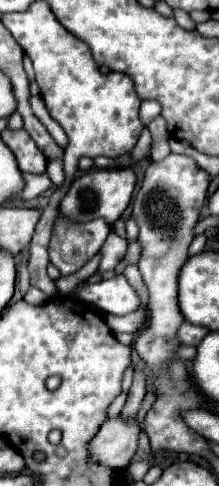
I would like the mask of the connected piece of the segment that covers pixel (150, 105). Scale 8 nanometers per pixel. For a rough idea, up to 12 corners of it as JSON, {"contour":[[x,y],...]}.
{"contour":[[155,100],[141,102],[139,118],[147,126],[161,113]]}

